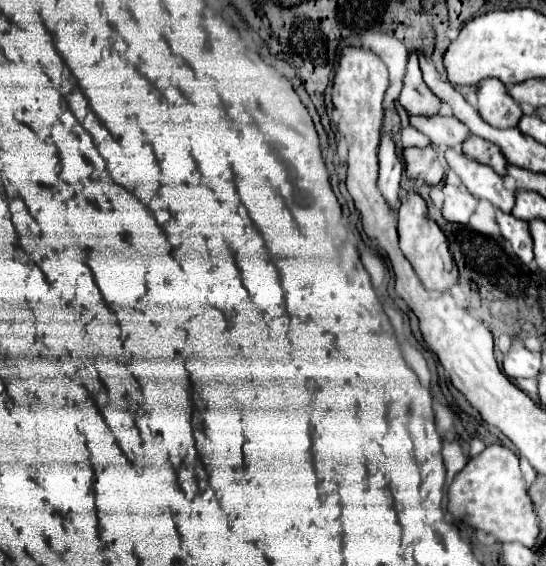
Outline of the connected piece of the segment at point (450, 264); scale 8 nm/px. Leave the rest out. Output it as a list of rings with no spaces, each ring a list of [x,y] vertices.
[[[408,191],[402,197],[402,205],[398,211],[398,235],[400,235],[400,249],[412,263],[422,285],[428,291],[448,291],[450,285],[456,281],[456,263],[448,251],[448,239],[444,231],[428,217],[426,199],[416,191]]]

